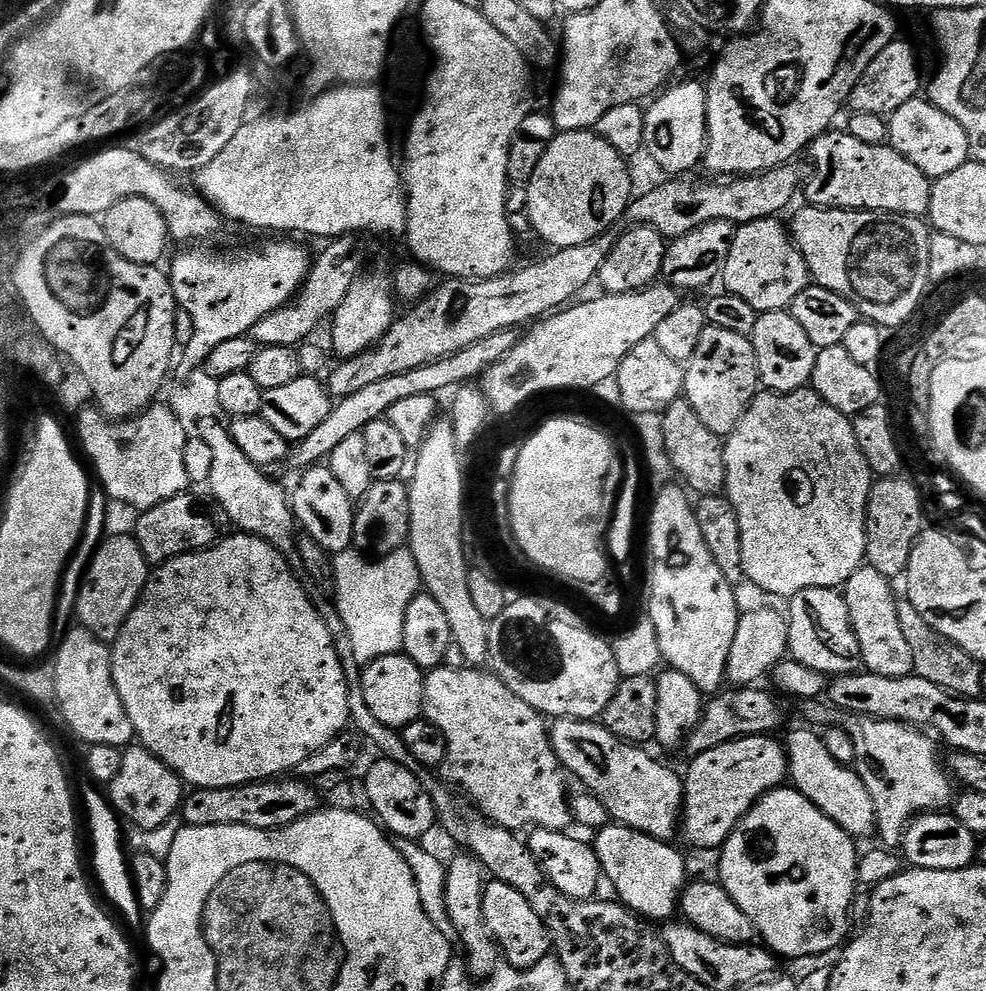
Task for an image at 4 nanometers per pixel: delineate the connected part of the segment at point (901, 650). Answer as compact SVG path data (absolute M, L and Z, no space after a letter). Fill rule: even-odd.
M862 566L842 589L852 629L858 638L863 667L874 674L882 674L882 678L911 676L916 670L914 650L910 650L910 642L906 642L902 625L898 622L898 596L892 593L892 584L893 581L878 574L878 570Z

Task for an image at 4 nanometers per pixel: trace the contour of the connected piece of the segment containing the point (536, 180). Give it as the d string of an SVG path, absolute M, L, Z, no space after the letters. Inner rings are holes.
M595 131L560 132L548 141L542 158L536 163L536 169L528 179L526 220L532 223L533 230L546 243L552 244L548 246L553 249L582 246L582 242L590 242L594 237L609 231L613 227L612 223L628 211L634 191L632 192L632 180L628 177L628 168L624 164L627 164L625 157L601 136L597 136Z

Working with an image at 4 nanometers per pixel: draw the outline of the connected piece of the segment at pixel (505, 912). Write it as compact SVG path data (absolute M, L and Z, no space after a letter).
M497 879L485 883L482 902L484 925L488 927L488 932L510 967L532 968L549 956L550 939L537 905L532 905L515 886L517 886L515 883L504 883Z

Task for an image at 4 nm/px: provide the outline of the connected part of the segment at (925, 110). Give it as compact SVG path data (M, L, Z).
M917 98L898 106L898 110L887 117L887 121L887 143L895 152L902 154L902 158L910 158L910 162L914 162L914 166L918 166L918 170L922 170L929 180L935 182L946 174L954 174L958 166L969 163L966 130L962 130L962 126L958 126L950 114L938 110L927 99Z

